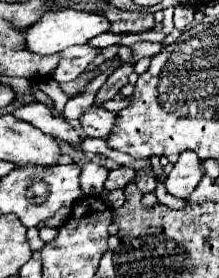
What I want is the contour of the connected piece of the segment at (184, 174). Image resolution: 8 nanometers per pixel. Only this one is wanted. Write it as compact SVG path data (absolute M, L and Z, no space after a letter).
M183 151L167 177L167 193L179 199L187 199L195 191L203 175L203 161L193 155L193 151Z

